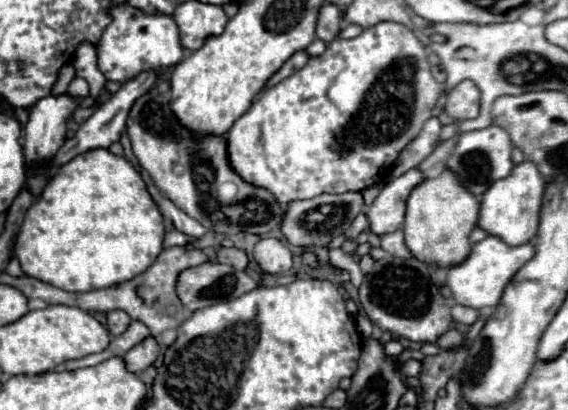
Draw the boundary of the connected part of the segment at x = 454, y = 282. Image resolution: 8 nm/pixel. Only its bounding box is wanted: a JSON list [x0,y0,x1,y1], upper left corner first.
[447,235,535,309]

